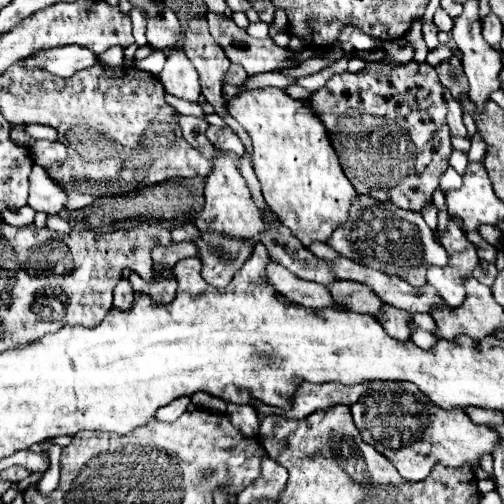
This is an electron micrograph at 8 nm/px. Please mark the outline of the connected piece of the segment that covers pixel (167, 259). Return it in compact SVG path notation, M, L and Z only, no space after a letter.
M176 242L168 246L158 246L156 252L152 252L156 272L172 270L182 258L190 256L198 256L198 246L194 242Z

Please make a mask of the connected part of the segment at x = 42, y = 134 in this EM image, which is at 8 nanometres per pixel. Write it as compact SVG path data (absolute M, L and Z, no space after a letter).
M32 124L32 126L26 126L26 132L32 136L32 138L36 138L36 140L58 140L58 136L56 136L56 130L54 128L50 128L50 126L36 126L36 124Z

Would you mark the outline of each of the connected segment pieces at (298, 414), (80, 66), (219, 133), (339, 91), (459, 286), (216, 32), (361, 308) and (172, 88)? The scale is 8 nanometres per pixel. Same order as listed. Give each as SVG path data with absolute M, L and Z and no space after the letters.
M324 382L324 384L300 384L298 386L298 396L292 402L290 410L282 410L282 408L272 408L266 406L262 402L252 402L254 408L258 408L258 412L262 416L266 414L282 414L286 418L306 418L316 410L324 410L324 408L332 408L336 404L346 404L352 406L364 392L360 392L360 386L342 386L336 382Z
M68 44L64 48L52 48L44 52L36 52L30 56L24 66L28 68L46 68L56 76L68 78L72 72L90 68L92 64L98 64L100 58L94 52L88 52L88 48L80 48L78 44Z
M208 126L206 138L216 146L216 148L228 148L236 152L238 156L244 154L244 144L238 140L238 136L230 128L218 128L218 126Z
M372 60L366 62L366 68L356 74L334 74L324 88L312 92L312 96L304 102L326 126L340 166L358 194L368 194L376 200L388 200L398 208L412 212L424 212L424 208L432 204L432 194L438 188L440 176L450 168L450 154L454 148L446 124L448 106L444 100L444 86L428 62L410 60L404 64L392 64L384 60Z
M450 218L448 230L440 244L448 252L446 268L428 268L428 284L432 284L450 308L458 308L464 302L464 282L472 278L474 268L480 266L476 246L466 238L460 228L460 220Z
M212 14L208 24L212 38L224 48L224 54L230 58L230 62L242 64L250 76L290 66L288 60L292 58L292 50L276 46L272 38L252 38L228 16Z
M338 280L328 286L334 300L352 312L380 314L384 302L366 286L354 280Z
M172 50L168 52L166 58L166 66L160 72L160 82L164 84L166 92L188 100L188 102L196 102L200 96L200 84L198 84L198 72L196 68L190 64L188 56L184 56L182 50Z

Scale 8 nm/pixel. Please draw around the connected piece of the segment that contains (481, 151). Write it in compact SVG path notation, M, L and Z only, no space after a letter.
M476 132L472 138L472 148L468 152L468 160L470 162L484 162L484 156L486 156L486 144L484 144L482 136L478 136L478 132Z

